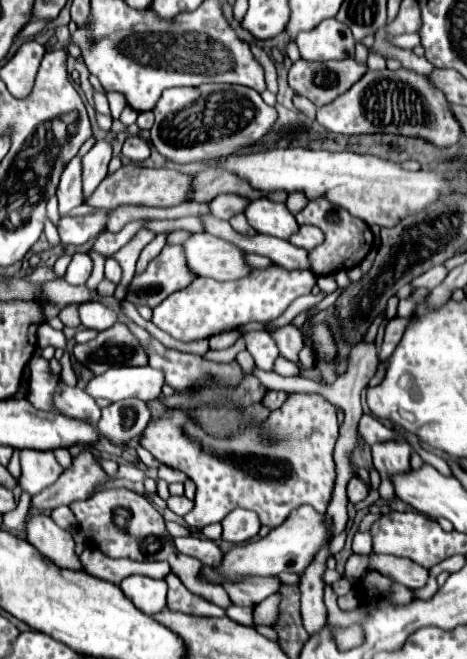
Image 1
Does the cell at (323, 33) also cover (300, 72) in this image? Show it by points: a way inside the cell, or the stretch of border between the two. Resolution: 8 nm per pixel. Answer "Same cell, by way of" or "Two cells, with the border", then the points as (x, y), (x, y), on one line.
Two cells, with the border (300, 59), (325, 62), (328, 60), (345, 60), (346, 58), (354, 57)

